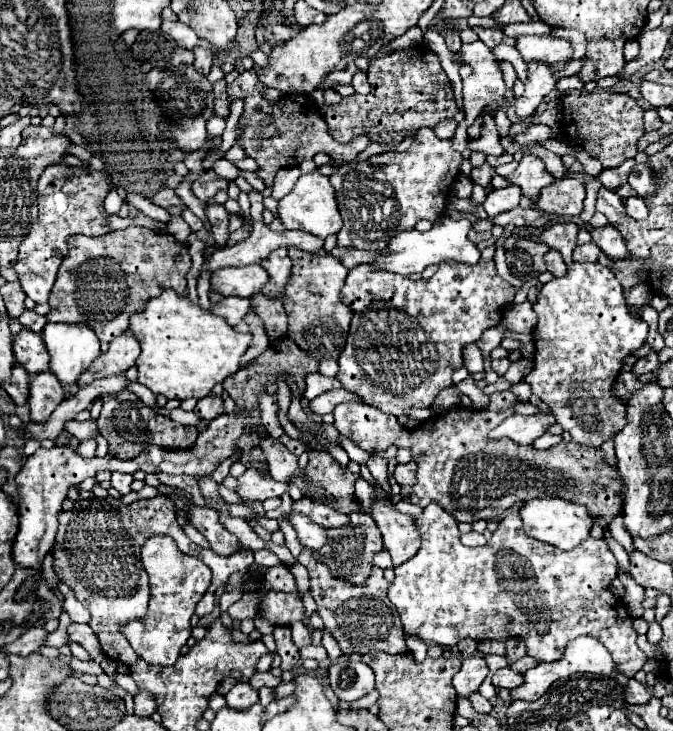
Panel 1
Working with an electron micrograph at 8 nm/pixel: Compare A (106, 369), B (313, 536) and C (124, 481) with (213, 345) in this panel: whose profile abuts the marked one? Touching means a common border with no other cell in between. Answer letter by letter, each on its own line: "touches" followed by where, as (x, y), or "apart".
A: touches (139, 345)
B: apart
C: apart

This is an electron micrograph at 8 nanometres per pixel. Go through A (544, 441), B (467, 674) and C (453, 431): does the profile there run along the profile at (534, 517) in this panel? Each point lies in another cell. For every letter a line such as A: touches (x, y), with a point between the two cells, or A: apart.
A: apart
B: apart
C: touches (563, 499)

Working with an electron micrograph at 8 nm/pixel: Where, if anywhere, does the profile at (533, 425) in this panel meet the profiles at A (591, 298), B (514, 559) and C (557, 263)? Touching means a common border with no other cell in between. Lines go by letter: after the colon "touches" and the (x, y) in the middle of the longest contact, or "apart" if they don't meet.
A: touches (554, 415)
B: apart
C: apart

